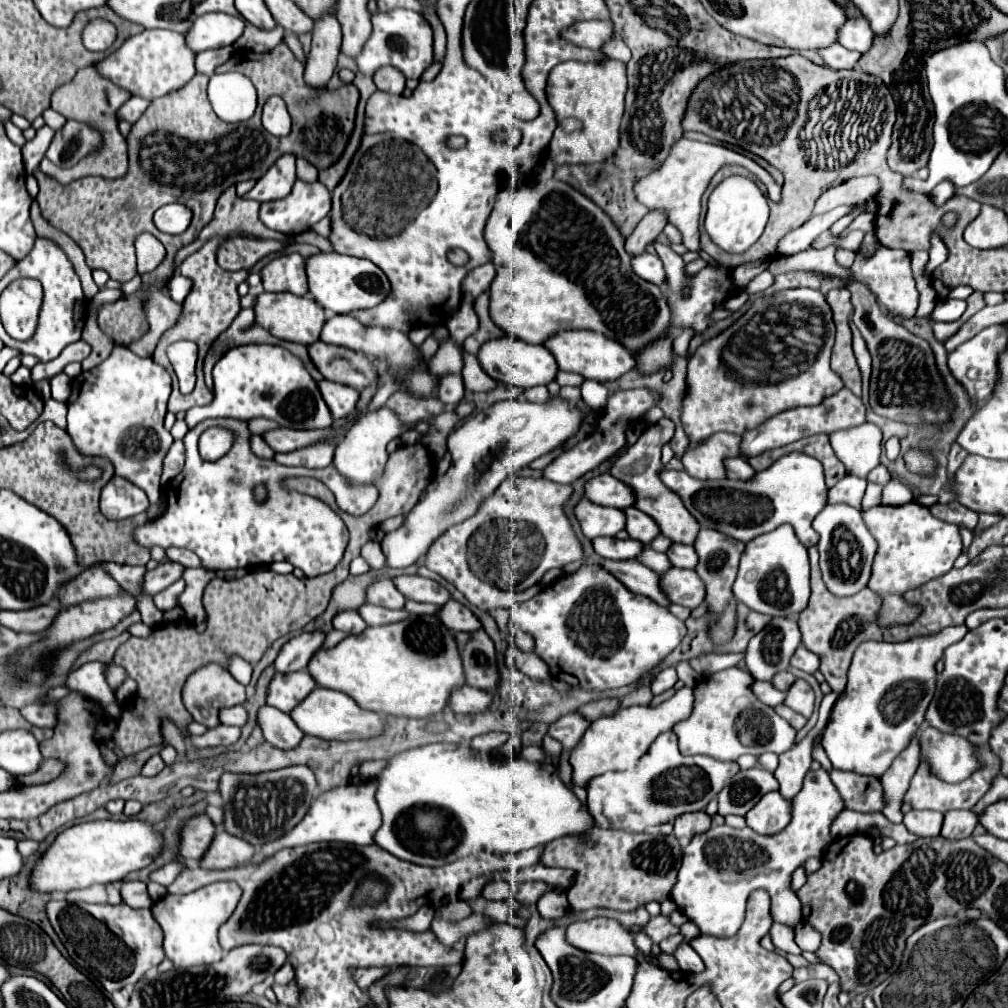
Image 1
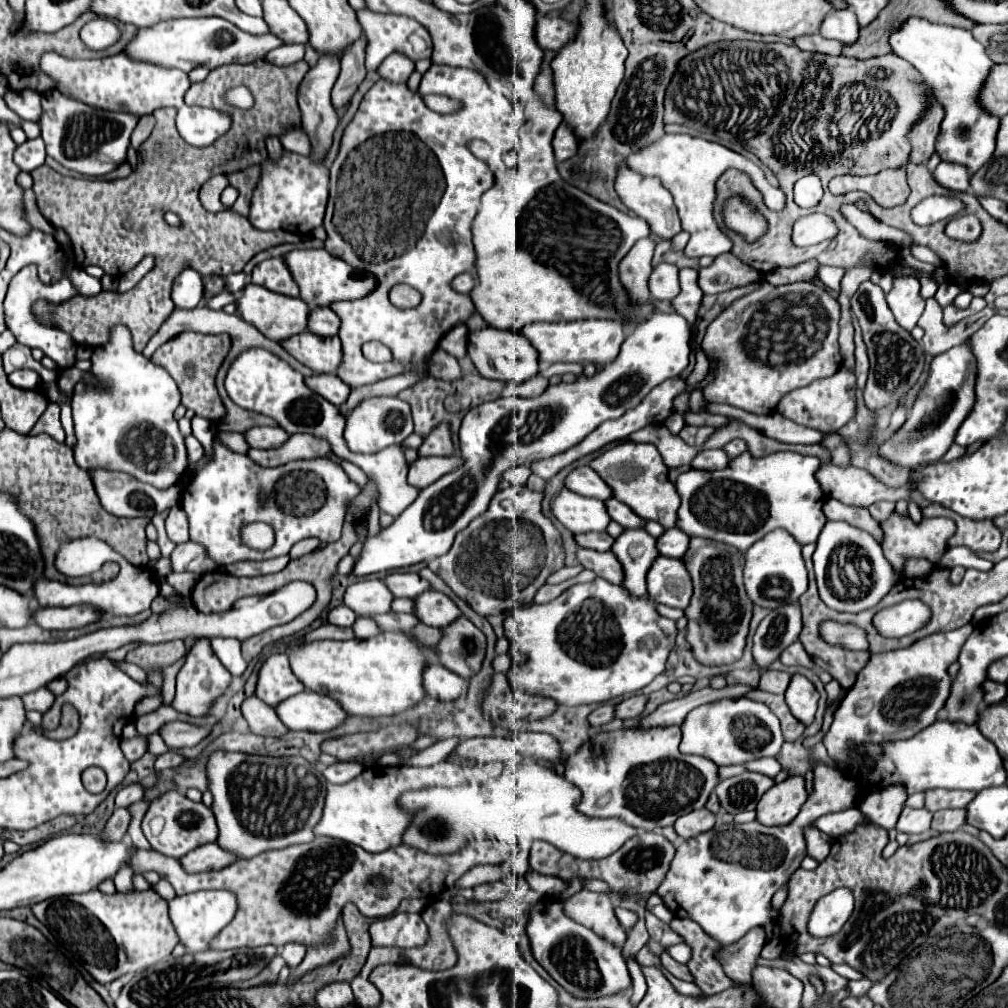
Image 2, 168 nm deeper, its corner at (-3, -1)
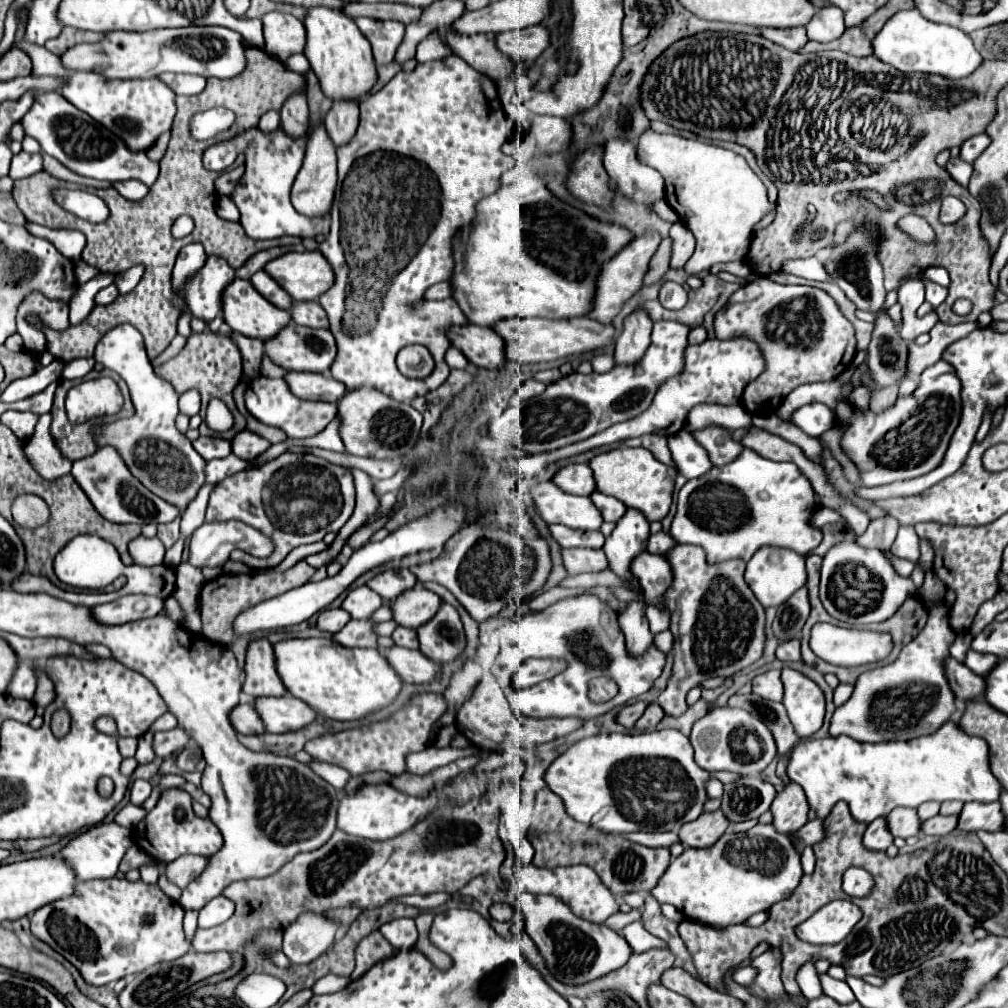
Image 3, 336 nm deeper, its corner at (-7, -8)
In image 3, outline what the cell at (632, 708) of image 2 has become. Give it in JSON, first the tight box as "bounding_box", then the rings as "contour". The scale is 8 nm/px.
{"bounding_box":[635,703,663,731],"contour":[[[651,703],[647,709],[645,709],[645,713],[643,713],[643,717],[639,717],[639,721],[635,723],[635,729],[639,729],[639,731],[643,731],[643,729],[653,729],[661,719],[663,719],[663,709],[657,705],[657,703]]]}

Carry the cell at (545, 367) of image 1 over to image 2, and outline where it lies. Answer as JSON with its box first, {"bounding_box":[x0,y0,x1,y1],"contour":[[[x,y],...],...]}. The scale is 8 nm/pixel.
{"bounding_box":[467,326,539,384],"contour":[[[485,326],[483,330],[473,330],[473,332],[469,332],[469,338],[467,338],[467,354],[473,360],[477,372],[483,374],[485,378],[495,378],[501,382],[519,384],[519,382],[525,382],[531,376],[539,374],[537,352],[527,342],[527,338],[523,338],[519,332],[497,330],[491,326]]]}

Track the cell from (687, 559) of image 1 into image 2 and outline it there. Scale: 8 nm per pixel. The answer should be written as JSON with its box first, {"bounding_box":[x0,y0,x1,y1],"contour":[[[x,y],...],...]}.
{"bounding_box":[657,528,689,558],"contour":[[[669,528],[657,538],[657,550],[661,556],[683,558],[683,554],[687,552],[687,542],[689,542],[687,534],[683,534],[679,528]]]}

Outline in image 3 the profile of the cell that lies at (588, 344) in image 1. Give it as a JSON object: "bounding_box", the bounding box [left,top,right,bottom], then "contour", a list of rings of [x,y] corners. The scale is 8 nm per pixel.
{"bounding_box":[493,317,617,363],"contour":[[[575,317],[575,319],[561,319],[561,321],[547,321],[547,319],[505,319],[493,325],[507,347],[507,357],[517,363],[543,363],[543,361],[557,361],[571,355],[583,355],[589,351],[603,349],[615,343],[617,331],[611,323],[603,325],[589,317]]]}

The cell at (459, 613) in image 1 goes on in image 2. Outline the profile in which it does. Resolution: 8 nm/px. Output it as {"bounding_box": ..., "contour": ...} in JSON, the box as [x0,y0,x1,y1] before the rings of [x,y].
{"bounding_box":[413,590,461,628],"contour":[[[427,590],[417,598],[413,598],[413,602],[415,602],[415,616],[419,618],[419,622],[427,626],[443,628],[457,616],[461,616],[459,608],[451,602],[451,598],[447,598],[437,590]]]}

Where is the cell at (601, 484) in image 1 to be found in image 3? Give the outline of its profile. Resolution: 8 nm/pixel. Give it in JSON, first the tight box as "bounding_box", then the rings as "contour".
{"bounding_box":[553,465,597,497],"contour":[[[569,465],[553,477],[553,483],[573,495],[589,497],[591,493],[597,491],[589,465]]]}

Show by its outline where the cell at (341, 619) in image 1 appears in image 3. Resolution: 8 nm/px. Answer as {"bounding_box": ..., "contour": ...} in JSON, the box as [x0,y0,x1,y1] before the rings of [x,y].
{"bounding_box":[317,609,351,633],"contour":[[[325,609],[319,613],[319,619],[317,619],[317,627],[321,631],[327,631],[327,633],[337,633],[339,629],[343,629],[347,623],[351,621],[351,615],[345,611],[345,609]]]}

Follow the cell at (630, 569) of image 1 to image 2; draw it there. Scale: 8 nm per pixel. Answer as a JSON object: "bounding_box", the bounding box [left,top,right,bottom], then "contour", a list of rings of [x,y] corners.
{"bounding_box":[577,548,623,584],"contour":[[[577,548],[577,560],[583,568],[593,570],[597,576],[605,578],[611,584],[619,584],[623,580],[623,568],[619,566],[619,560],[611,552]]]}

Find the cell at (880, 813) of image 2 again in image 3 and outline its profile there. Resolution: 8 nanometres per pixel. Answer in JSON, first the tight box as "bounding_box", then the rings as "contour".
{"bounding_box":[863,817,893,851],"contour":[[[877,817],[875,821],[871,821],[867,825],[867,831],[865,831],[865,837],[863,837],[863,845],[867,849],[885,851],[891,843],[893,843],[893,835],[887,829],[887,819],[885,817]]]}

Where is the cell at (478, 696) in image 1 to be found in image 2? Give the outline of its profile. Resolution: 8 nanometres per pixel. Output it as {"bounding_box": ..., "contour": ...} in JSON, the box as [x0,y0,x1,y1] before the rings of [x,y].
{"bounding_box":[423,660,467,700],"contour":[[[433,660],[423,670],[423,684],[425,684],[425,692],[439,700],[459,698],[467,690],[465,678],[459,678],[457,674],[453,674],[451,670],[447,670],[445,666]]]}

